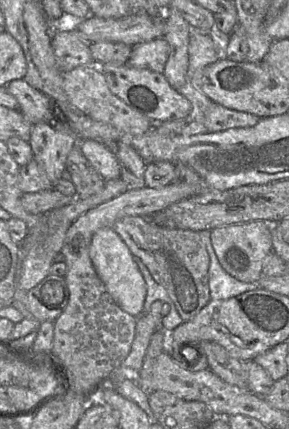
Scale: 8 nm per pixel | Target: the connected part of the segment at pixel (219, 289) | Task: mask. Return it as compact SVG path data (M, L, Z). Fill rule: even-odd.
M201 230L199 235L209 255L209 279L208 285L210 289L211 300L226 300L247 291L252 291L259 288L257 282L242 282L230 274L228 274L219 263L217 255L210 239L211 230Z

